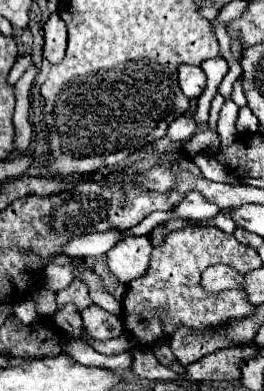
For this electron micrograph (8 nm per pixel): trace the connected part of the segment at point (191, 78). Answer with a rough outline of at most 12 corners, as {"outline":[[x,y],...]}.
{"outline":[[196,65],[178,67],[178,83],[188,99],[198,99],[206,75]]}

